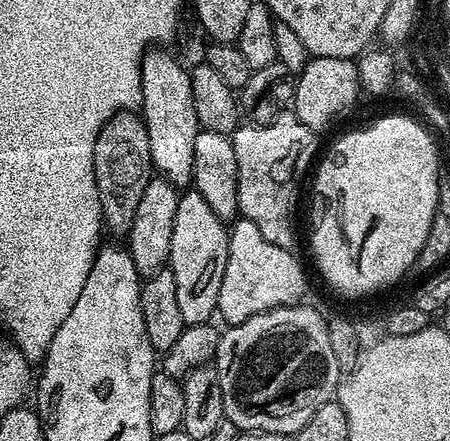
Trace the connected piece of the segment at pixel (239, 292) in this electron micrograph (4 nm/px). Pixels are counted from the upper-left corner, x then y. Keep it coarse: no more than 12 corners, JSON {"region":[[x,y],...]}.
{"region":[[253,222],[230,229],[229,326],[304,301],[303,268]]}

